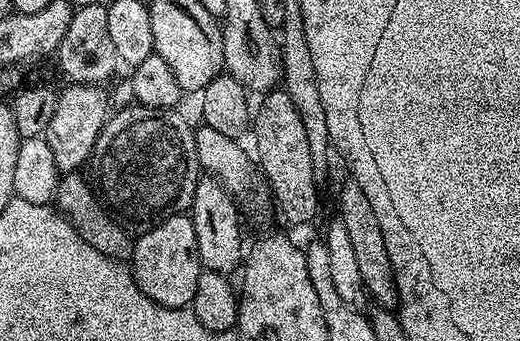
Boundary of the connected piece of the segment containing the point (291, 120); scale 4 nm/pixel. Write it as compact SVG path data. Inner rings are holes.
M272 90L262 97L263 105L258 105L257 111L253 116L253 133L255 132L255 152L253 148L253 156L257 161L258 171L261 173L262 179L265 181L272 197L274 207L279 207L279 212L288 220L291 224L307 224L315 215L319 212L319 192L315 189L315 183L317 183L317 177L313 170L313 158L309 154L309 138L305 135L305 126L301 123L301 117L297 114L297 110L293 106L293 98L289 98L289 94L282 90Z

